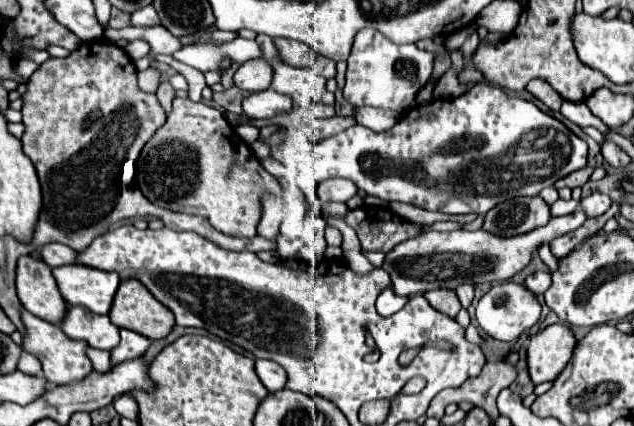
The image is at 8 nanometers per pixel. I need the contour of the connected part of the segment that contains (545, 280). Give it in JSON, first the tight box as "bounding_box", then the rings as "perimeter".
{"bounding_box":[524,272,552,294],"perimeter":[[[536,272],[536,274],[528,276],[524,284],[526,284],[526,288],[530,288],[534,294],[544,294],[544,292],[550,288],[550,284],[552,284],[550,272]]]}

